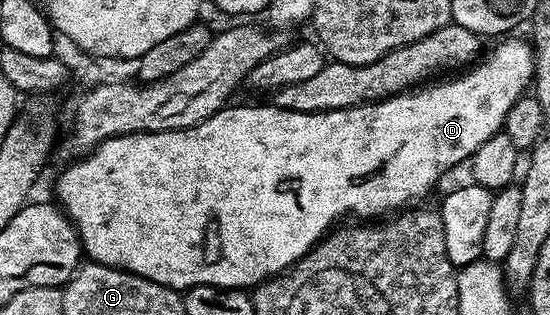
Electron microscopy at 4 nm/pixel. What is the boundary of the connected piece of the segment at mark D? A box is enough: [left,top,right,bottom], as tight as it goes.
[57,37,534,289]

